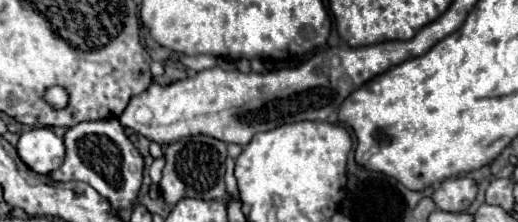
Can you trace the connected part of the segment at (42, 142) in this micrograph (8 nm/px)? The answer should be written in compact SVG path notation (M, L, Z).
M35 128L21 134L17 142L17 154L37 174L49 174L63 164L65 144L49 128Z

